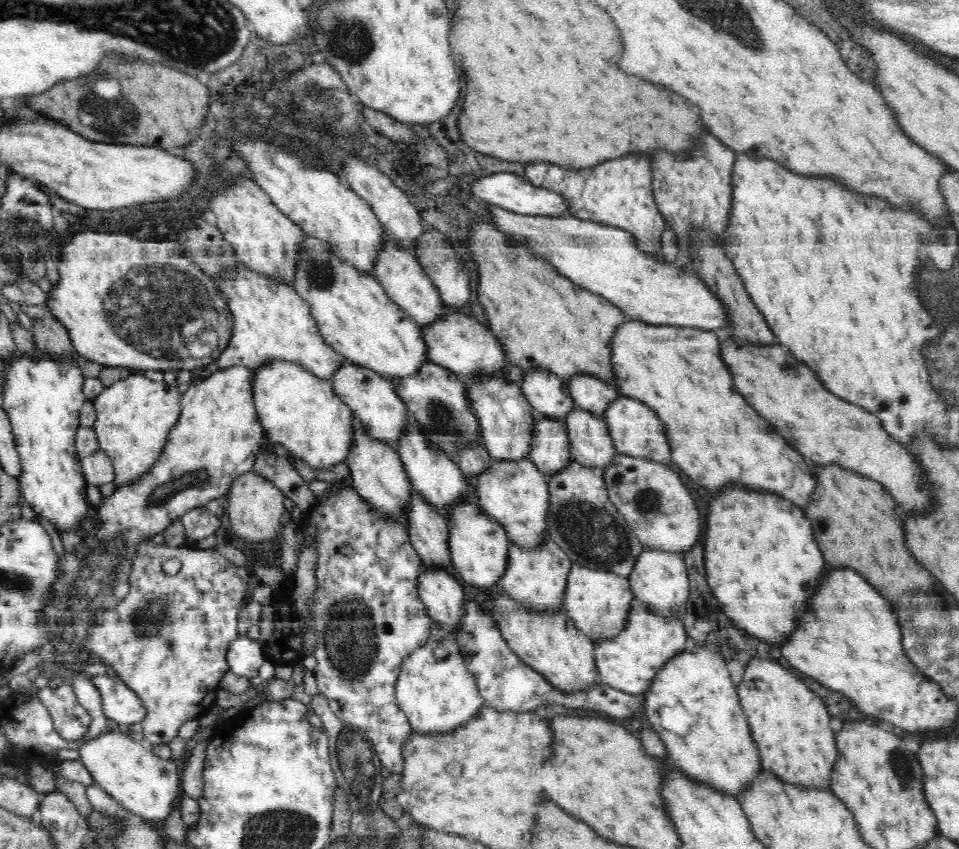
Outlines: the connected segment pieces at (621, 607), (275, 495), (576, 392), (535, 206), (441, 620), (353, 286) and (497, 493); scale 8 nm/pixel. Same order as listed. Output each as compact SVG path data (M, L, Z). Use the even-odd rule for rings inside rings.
M572 564L564 598L563 609L574 621L576 628L596 644L597 641L603 641L605 638L615 637L621 631L635 596L628 577L607 569L591 569L585 565Z
M253 471L244 473L233 481L226 495L230 526L240 538L257 543L276 538L280 518L285 511L284 493L272 483L271 478Z
M582 370L580 373L574 373L567 382L575 407L592 411L602 419L605 410L620 394L613 384L602 380L600 377L593 377L591 374L584 373Z
M500 172L500 174L492 174L488 178L480 178L478 182L472 184L472 192L474 194L471 194L471 196L477 202L502 207L519 215L548 216L552 218L570 216L570 202L560 193L554 192L552 189L532 186L532 184L524 182L522 178L518 178L516 174L510 174L510 172Z
M425 566L417 575L416 585L428 617L453 635L453 629L461 624L464 616L464 592L460 582L445 568Z
M308 234L302 237L301 244L298 245L297 268L294 270L293 284L297 294L311 308L312 317L317 322L323 340L346 360L367 365L389 380L392 377L412 375L428 360L425 343L421 339L421 326L387 296L379 281L371 273L364 273L363 270L348 264L343 257L334 252L330 242Z
M529 459L494 461L473 477L473 485L480 508L495 517L505 529L508 540L524 546L536 546L542 536L548 536L545 522L549 505L548 475Z

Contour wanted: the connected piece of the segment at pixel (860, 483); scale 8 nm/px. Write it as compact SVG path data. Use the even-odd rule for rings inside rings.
M834 463L814 466L814 474L818 484L804 512L808 520L812 520L814 538L826 566L840 564L839 568L844 566L864 572L867 580L890 602L906 590L936 588L937 578L922 568L908 552L904 530L900 528L900 516L894 510L894 498L882 488L882 484L862 478Z

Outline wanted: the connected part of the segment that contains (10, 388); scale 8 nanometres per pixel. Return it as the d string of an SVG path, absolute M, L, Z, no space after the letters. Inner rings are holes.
M18 358L12 360L6 368L6 382L3 382L1 408L8 414L11 429L15 438L15 447L20 457L22 472L19 480L21 496L36 516L44 516L51 522L58 534L76 532L82 526L86 516L88 501L86 494L87 482L83 473L81 459L75 447L75 434L79 427L80 410L83 408L86 395L83 393L85 377L74 358L68 360L32 360Z

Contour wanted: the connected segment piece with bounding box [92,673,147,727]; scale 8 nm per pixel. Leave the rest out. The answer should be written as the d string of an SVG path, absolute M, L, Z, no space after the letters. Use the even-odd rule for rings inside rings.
M112 674L92 678L102 699L104 714L113 722L127 727L142 722L147 710L142 699L124 681Z

